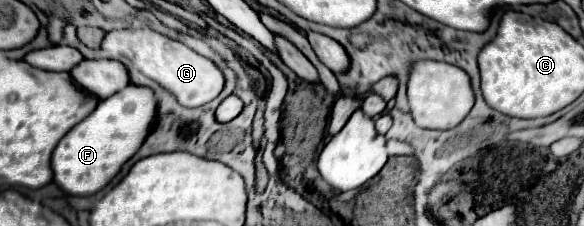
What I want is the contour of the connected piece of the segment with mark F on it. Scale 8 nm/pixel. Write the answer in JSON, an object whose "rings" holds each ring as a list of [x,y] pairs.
{"rings":[[[128,85],[112,97],[98,103],[98,107],[74,125],[56,145],[52,153],[54,183],[70,195],[94,195],[106,187],[120,167],[136,153],[136,147],[148,135],[156,117],[154,93],[148,87]]]}

